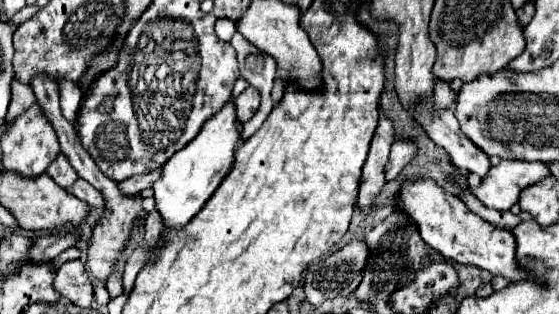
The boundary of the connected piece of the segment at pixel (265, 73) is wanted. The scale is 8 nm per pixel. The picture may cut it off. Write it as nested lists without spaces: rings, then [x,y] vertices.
[[[237,33],[233,35],[231,45],[237,51],[241,77],[245,77],[249,81],[249,85],[259,89],[259,93],[261,93],[261,107],[243,125],[241,139],[245,141],[245,139],[249,139],[261,127],[261,123],[267,119],[267,115],[273,109],[271,87],[273,87],[273,77],[275,77],[275,59],[269,57],[269,55],[261,55],[261,51],[257,51],[251,43],[241,39],[241,35],[237,35]]]

